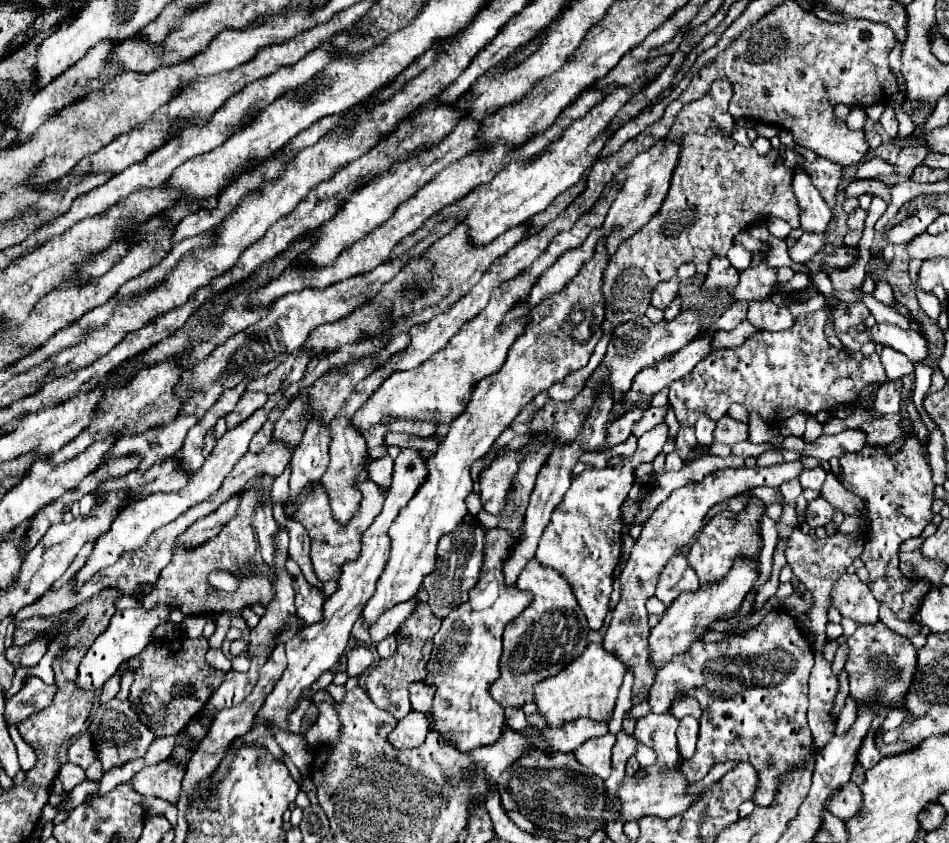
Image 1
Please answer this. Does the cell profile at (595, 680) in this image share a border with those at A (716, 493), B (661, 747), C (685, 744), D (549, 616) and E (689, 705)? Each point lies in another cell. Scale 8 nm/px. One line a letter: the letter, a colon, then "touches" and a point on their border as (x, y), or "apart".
A: touches (615, 653)
B: apart
C: apart
D: touches (556, 673)
E: apart

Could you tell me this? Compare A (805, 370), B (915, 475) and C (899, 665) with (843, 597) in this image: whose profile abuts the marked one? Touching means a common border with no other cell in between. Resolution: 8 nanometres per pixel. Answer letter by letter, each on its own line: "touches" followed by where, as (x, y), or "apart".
A: apart
B: touches (873, 594)
C: touches (868, 624)

